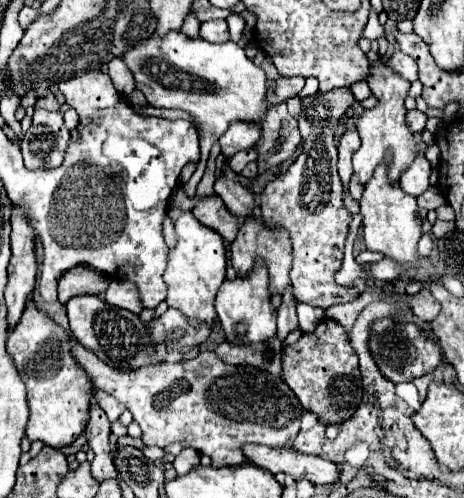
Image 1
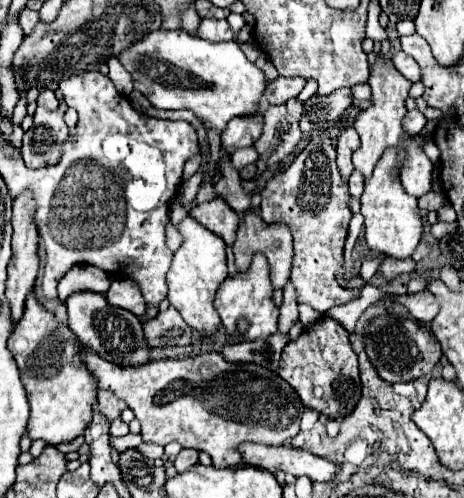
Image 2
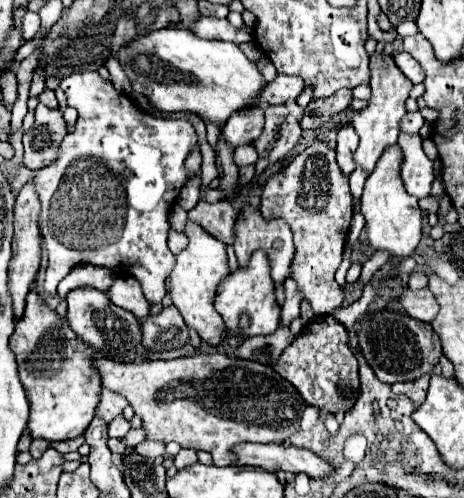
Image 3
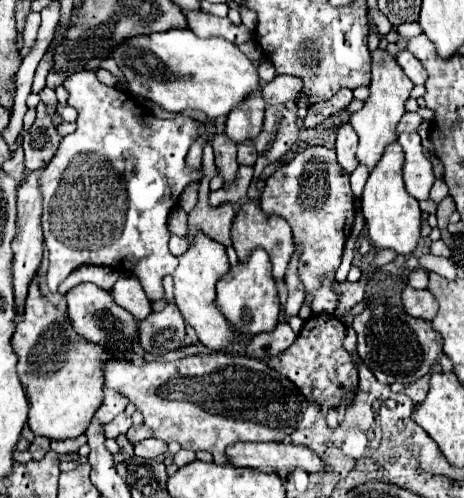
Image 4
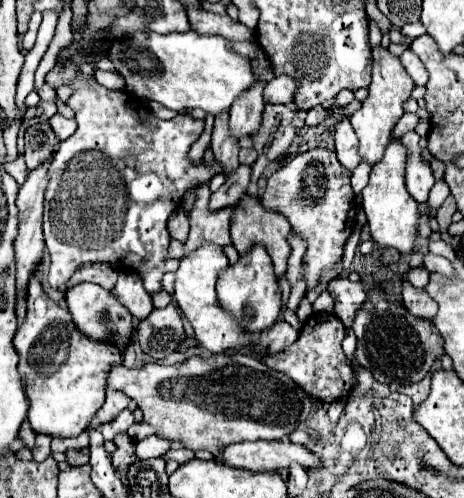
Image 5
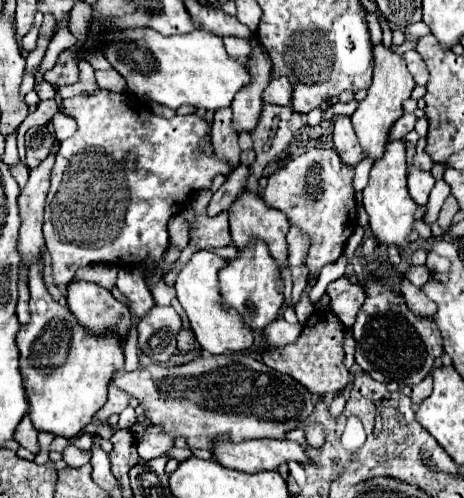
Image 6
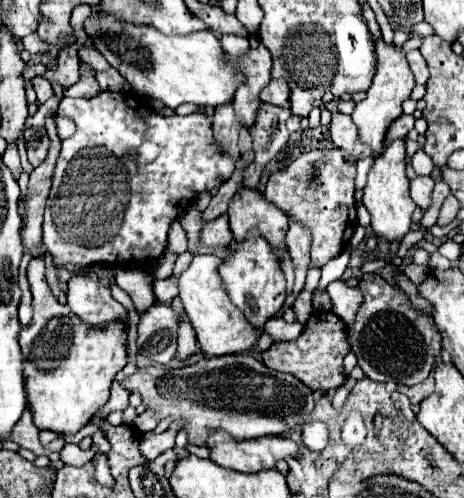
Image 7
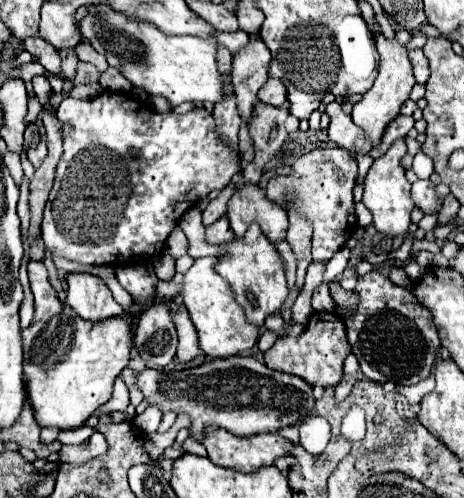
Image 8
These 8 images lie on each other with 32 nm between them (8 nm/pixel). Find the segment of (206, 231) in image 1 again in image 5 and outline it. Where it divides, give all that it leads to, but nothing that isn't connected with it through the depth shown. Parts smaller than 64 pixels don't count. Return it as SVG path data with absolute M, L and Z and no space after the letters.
M206 242L198 250L194 250L188 258L180 260L180 268L176 270L176 286L174 286L174 298L178 300L184 316L190 320L198 344L202 344L212 354L226 352L230 348L242 348L252 344L252 334L246 332L238 320L224 312L224 308L218 304L216 294L216 280L218 274L228 266L228 258L222 254L222 248L216 244Z

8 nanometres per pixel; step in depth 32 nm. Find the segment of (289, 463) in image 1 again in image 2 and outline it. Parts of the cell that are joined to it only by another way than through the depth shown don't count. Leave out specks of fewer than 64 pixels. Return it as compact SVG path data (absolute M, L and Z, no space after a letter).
M244 442L238 446L238 452L242 456L242 464L256 466L262 470L268 470L272 474L286 472L292 476L308 476L310 480L328 482L336 474L336 464L314 456L312 452L298 450L292 446L264 446L264 444L252 444Z

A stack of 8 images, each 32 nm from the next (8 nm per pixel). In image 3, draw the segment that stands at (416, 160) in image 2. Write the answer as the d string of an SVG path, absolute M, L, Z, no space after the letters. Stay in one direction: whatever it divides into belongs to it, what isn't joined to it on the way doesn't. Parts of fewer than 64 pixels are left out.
M401 132L398 145L404 154L402 164L402 180L406 190L416 198L426 198L430 194L434 172L432 172L432 160L422 150L422 139L417 134Z

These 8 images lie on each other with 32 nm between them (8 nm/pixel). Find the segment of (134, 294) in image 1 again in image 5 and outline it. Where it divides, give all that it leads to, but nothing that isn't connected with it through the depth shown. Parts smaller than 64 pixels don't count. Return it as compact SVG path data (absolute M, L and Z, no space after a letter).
M120 272L116 282L116 298L130 310L138 320L144 320L152 312L152 296L144 290L138 272Z

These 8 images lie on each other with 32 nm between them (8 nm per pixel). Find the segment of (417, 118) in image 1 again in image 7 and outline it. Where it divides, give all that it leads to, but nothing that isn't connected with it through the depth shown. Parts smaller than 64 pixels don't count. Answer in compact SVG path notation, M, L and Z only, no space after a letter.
M406 114L398 116L398 118L390 124L390 128L388 128L388 132L386 132L384 148L386 148L390 142L398 140L398 138L406 138L406 134L408 134L412 128L414 128L414 116L406 116Z

